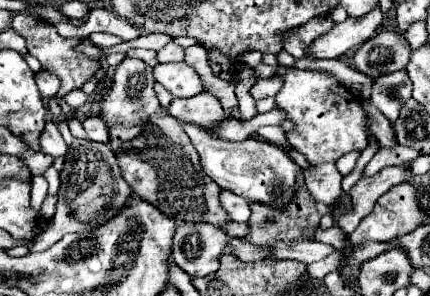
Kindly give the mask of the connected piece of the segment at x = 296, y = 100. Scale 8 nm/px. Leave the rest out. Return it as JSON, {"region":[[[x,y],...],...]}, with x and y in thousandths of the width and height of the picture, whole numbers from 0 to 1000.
{"region":[[[649,220],[640,240],[658,267],[658,294],[640,321],[644,361],[667,375],[667,402],[686,416],[686,443],[672,443],[672,483],[714,530],[728,571],[709,571],[714,652],[756,693],[779,686],[793,666],[793,584],[779,544],[821,510],[853,497],[849,449],[849,382],[840,368],[840,334],[812,314],[784,267],[737,240],[695,240],[681,226]]]}

